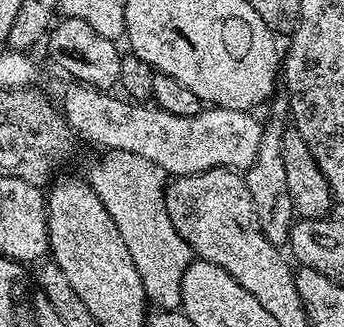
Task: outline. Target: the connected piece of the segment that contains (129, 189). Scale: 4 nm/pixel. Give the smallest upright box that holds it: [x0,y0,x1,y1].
[89,150,193,311]

